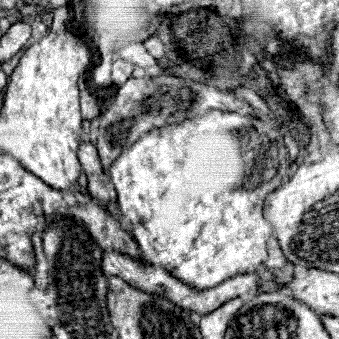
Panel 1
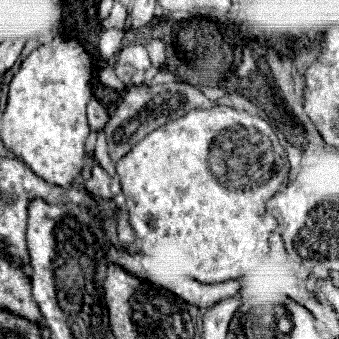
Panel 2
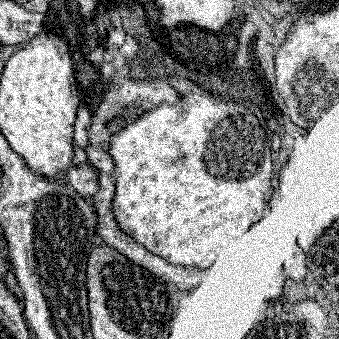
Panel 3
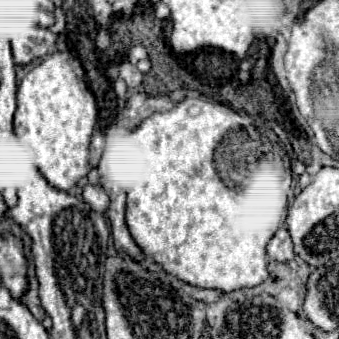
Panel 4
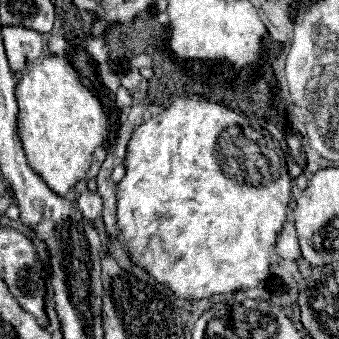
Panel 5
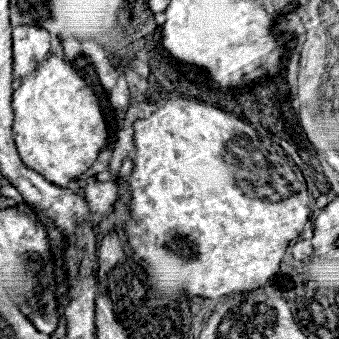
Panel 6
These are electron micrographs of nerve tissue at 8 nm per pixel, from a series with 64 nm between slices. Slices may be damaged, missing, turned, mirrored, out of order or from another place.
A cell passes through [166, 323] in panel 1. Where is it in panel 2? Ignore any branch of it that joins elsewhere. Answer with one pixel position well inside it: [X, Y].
[156, 337]

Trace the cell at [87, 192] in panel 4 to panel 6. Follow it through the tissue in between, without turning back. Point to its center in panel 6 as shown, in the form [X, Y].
[102, 194]

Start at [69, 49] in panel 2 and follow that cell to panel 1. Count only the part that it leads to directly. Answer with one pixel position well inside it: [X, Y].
[42, 123]

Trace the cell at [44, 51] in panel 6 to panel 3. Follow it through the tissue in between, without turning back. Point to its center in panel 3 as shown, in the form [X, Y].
[9, 23]

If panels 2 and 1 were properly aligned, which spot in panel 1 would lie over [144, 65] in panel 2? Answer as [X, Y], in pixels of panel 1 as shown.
[139, 63]

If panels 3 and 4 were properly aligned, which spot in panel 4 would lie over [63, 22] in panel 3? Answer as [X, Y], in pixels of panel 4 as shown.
[80, 36]

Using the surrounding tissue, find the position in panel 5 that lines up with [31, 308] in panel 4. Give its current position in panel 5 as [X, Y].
[38, 313]

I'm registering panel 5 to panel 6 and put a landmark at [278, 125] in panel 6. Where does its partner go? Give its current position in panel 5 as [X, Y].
[271, 116]

